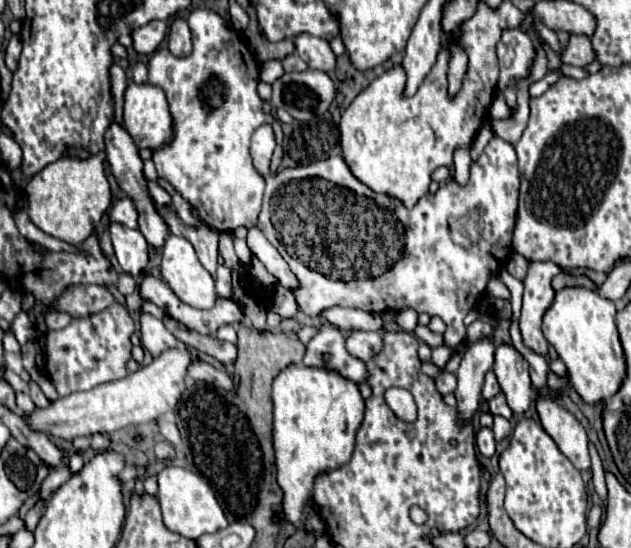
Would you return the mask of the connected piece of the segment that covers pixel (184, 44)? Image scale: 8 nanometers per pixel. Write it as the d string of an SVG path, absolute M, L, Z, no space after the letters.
M174 19L170 25L170 33L168 33L168 47L172 51L172 55L188 55L192 51L192 41L190 41L190 27L184 19Z

